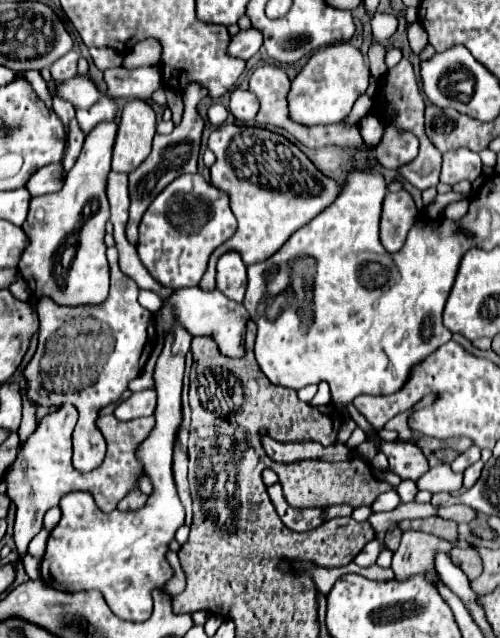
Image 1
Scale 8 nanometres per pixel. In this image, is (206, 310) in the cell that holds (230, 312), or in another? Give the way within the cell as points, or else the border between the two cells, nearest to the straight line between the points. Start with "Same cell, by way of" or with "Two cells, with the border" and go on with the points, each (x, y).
Same cell, by way of (219, 314)

